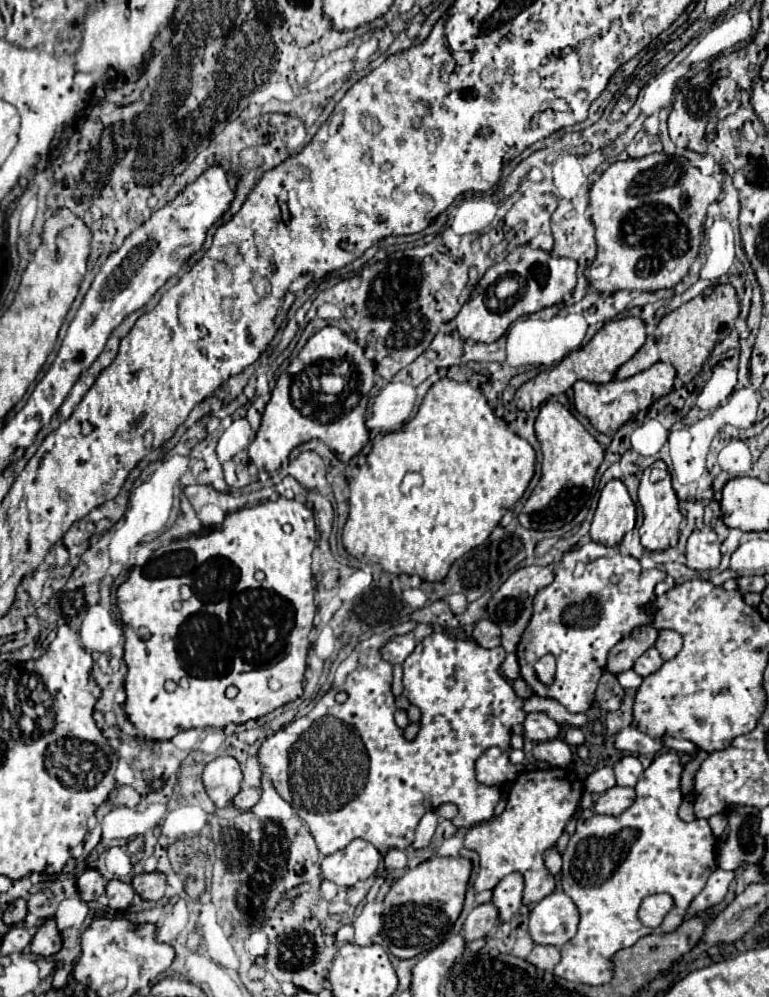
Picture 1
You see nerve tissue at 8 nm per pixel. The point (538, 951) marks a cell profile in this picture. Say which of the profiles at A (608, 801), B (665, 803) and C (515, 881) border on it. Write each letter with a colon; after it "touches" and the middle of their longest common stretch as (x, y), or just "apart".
A: apart
B: touches (559, 959)
C: apart

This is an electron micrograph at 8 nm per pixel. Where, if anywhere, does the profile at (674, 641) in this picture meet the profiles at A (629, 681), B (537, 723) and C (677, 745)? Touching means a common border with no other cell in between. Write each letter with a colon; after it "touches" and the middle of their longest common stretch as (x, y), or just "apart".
A: apart
B: apart
C: apart

